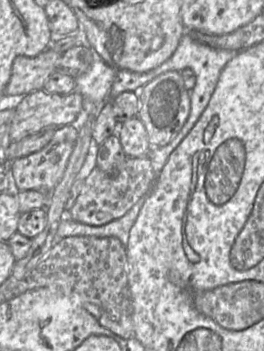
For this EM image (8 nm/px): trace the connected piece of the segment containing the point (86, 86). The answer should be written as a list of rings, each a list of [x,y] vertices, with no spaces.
[[[92,51],[92,63],[90,68],[75,78],[75,91],[83,98],[83,107],[73,125],[78,131],[89,118],[96,119],[98,113],[109,100],[112,84],[116,76],[116,70],[108,65],[101,56]]]

